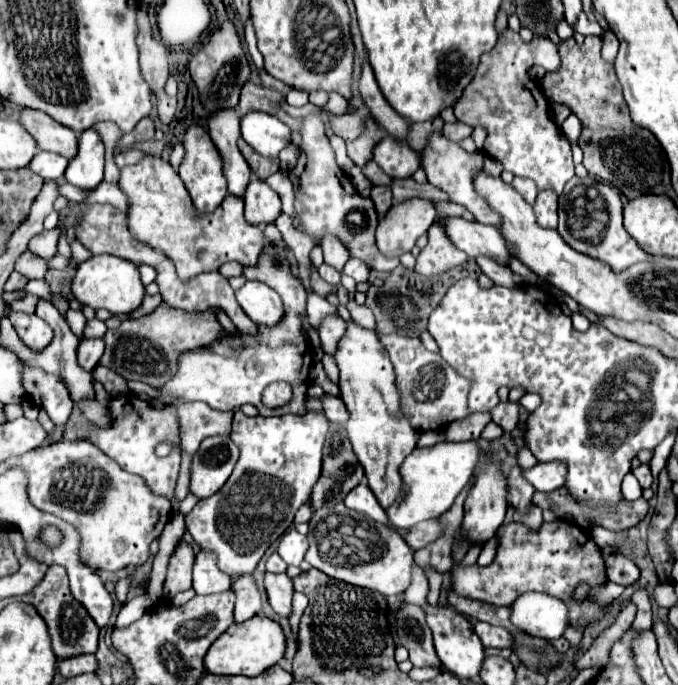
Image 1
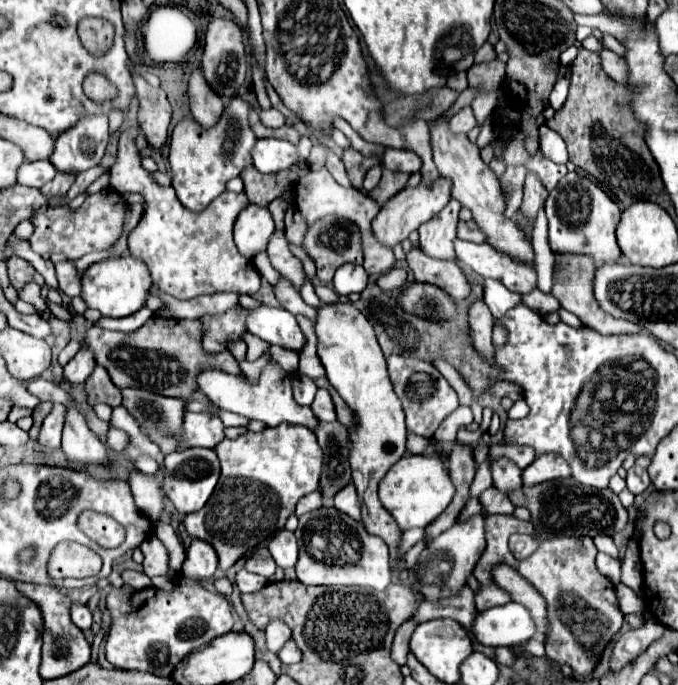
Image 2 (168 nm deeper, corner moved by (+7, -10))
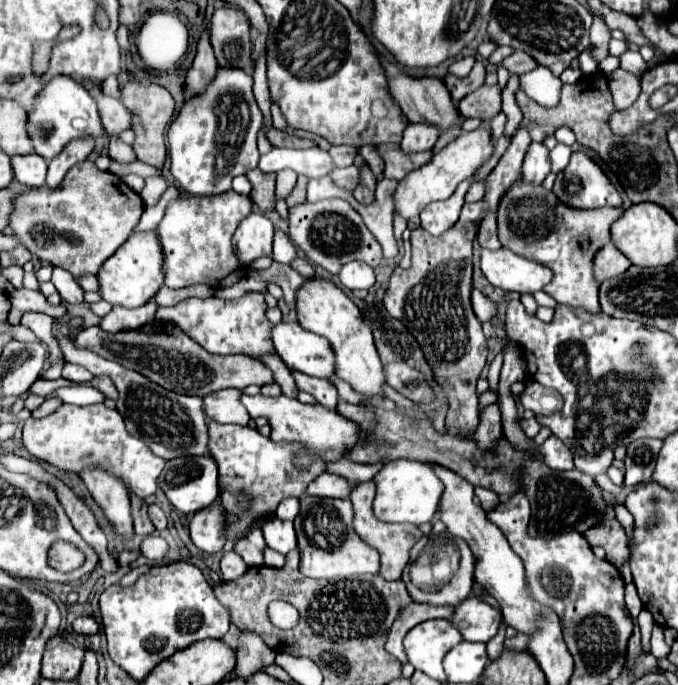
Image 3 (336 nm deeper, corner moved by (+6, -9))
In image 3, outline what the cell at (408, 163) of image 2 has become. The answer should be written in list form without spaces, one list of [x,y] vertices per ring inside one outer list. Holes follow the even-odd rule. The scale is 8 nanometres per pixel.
[[[410,123],[404,129],[404,139],[402,139],[402,149],[408,153],[414,151],[426,151],[432,149],[436,139],[440,135],[440,127],[438,125],[430,125],[430,123]]]

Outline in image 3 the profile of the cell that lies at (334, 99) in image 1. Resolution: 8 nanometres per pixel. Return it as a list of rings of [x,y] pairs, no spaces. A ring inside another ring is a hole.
[[[384,143],[378,149],[386,161],[384,175],[390,179],[398,179],[398,181],[406,177],[410,171],[424,165],[432,157],[432,149],[422,151],[422,153],[404,153],[398,143]]]

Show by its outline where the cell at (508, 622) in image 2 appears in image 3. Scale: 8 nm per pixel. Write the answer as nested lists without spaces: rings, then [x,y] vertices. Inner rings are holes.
[[[466,597],[454,607],[450,623],[460,631],[464,641],[488,643],[498,633],[500,619],[502,615],[486,601]]]

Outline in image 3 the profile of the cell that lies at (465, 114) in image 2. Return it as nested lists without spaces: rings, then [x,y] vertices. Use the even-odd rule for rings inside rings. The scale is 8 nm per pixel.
[[[482,85],[474,93],[466,95],[458,103],[458,111],[464,117],[480,117],[480,119],[492,119],[502,107],[502,91],[500,85]]]

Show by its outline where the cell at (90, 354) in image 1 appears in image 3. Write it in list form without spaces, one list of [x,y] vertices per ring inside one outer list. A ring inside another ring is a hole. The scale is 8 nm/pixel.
[[[66,363],[66,365],[64,365],[64,369],[62,369],[62,377],[64,377],[64,379],[68,379],[68,381],[72,381],[72,383],[88,383],[94,375],[92,375],[88,369],[80,367],[80,365]]]

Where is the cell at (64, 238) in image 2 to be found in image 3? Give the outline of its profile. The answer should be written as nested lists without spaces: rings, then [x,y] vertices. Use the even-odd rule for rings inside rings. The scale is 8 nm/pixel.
[[[94,161],[74,165],[58,187],[38,187],[14,199],[10,227],[26,249],[70,271],[76,279],[86,273],[98,273],[102,263],[130,237],[140,221],[144,203],[120,177],[100,171]]]

